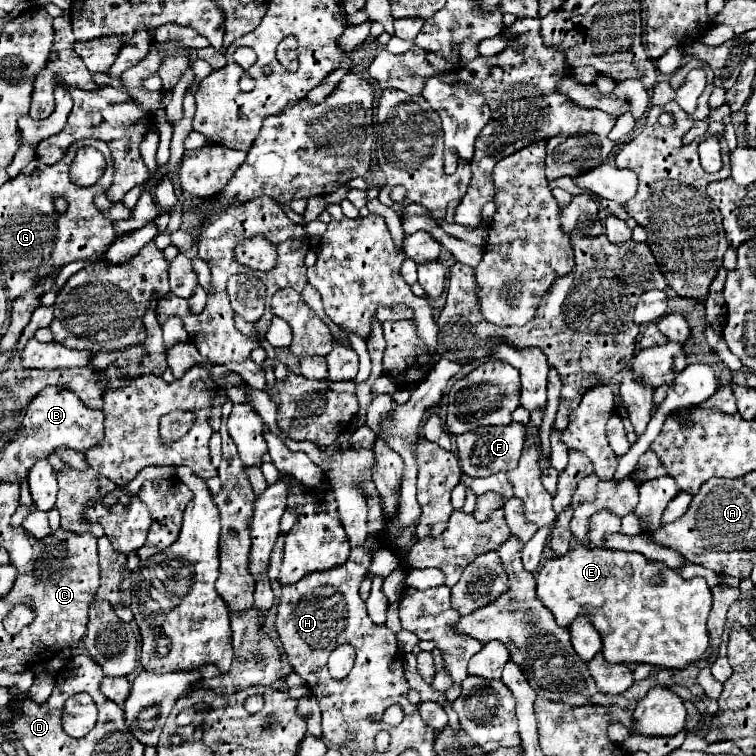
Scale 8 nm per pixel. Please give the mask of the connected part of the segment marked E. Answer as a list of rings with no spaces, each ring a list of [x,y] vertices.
[[[576,547],[574,551],[570,549],[566,555],[562,557],[556,557],[556,559],[550,559],[546,561],[546,565],[542,567],[542,571],[536,575],[536,583],[538,583],[538,597],[544,605],[548,605],[548,609],[554,613],[556,617],[556,623],[560,627],[570,627],[572,621],[578,617],[578,615],[586,615],[590,619],[590,623],[596,627],[596,631],[600,633],[602,637],[602,655],[608,663],[650,663],[650,665],[656,665],[656,667],[666,667],[666,669],[684,669],[686,665],[698,661],[704,651],[708,649],[710,645],[710,637],[708,637],[708,629],[706,629],[706,619],[708,619],[708,613],[710,613],[710,603],[712,603],[712,593],[706,585],[706,581],[702,577],[696,577],[696,579],[682,579],[682,575],[670,567],[666,567],[664,563],[660,561],[648,561],[644,555],[640,553],[628,553],[628,551],[612,551],[612,549],[590,549],[590,547]]]

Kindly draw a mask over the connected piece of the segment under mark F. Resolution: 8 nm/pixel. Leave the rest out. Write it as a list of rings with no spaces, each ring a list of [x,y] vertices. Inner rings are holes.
[[[510,423],[506,427],[480,427],[456,437],[458,459],[462,473],[468,477],[490,477],[500,471],[512,471],[518,465],[522,447],[524,447],[526,429],[520,423]]]

